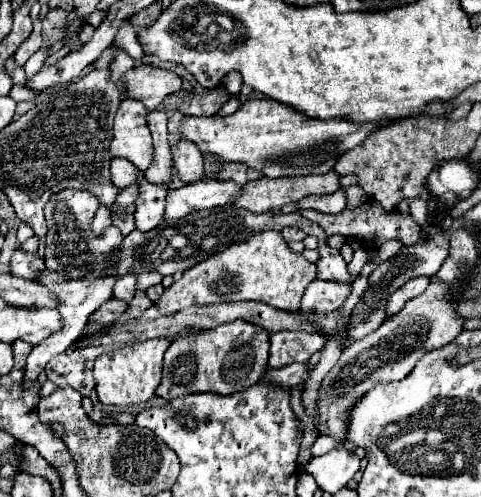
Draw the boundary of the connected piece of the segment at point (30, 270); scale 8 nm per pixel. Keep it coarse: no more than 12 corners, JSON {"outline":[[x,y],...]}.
{"outline":[[21,248],[13,252],[11,274],[35,280],[43,270],[37,254]]}

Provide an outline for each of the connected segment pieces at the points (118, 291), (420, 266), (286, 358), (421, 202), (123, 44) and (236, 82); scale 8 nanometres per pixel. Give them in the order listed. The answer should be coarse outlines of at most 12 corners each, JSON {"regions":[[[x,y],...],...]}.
{"regions":[[[121,276],[113,288],[113,296],[131,302],[137,290],[137,276]],[[445,236],[403,246],[369,276],[351,312],[347,340],[363,340],[387,318],[387,296],[417,276],[435,276]],[[319,332],[271,334],[269,368],[307,362],[325,344]],[[415,197],[408,201],[413,219],[425,228],[427,200]],[[123,20],[113,48],[125,48],[133,60],[143,58],[131,20]],[[237,72],[223,76],[221,84],[231,96],[239,94],[243,80]]]}

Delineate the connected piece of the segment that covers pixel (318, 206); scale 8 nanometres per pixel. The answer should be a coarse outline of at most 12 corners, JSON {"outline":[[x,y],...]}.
{"outline":[[345,192],[307,196],[299,210],[313,208],[325,214],[345,210]]}

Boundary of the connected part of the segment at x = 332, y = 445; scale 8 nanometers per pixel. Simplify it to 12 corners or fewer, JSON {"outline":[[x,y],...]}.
{"outline":[[323,434],[315,440],[311,454],[323,456],[335,448],[343,448],[345,442]]}

